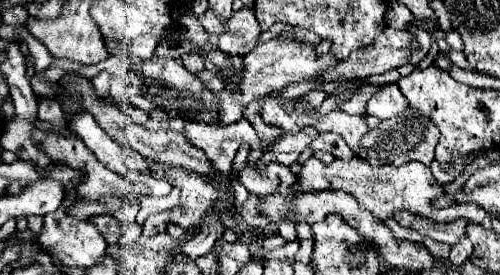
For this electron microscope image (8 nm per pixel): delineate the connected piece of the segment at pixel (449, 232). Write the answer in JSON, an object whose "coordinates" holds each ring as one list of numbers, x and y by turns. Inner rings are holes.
{"coordinates":[[396,212,394,218,396,218,396,222,398,222,400,226,414,228,414,230,418,230,422,236,428,236,428,238,438,240,438,242,456,244,456,242,460,242,460,240,466,238,468,220,464,220,464,218,458,218,458,220,454,220,454,222,446,222,446,224,438,224,438,222,420,218,420,216,412,216,410,212]]}

